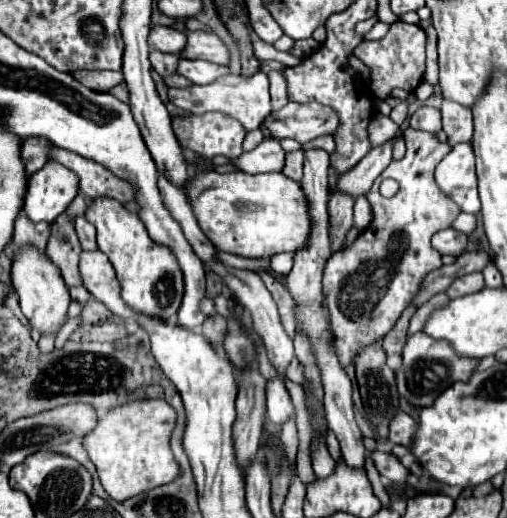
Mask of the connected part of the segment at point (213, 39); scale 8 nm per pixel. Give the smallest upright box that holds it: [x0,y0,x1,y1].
[174,20,229,64]

